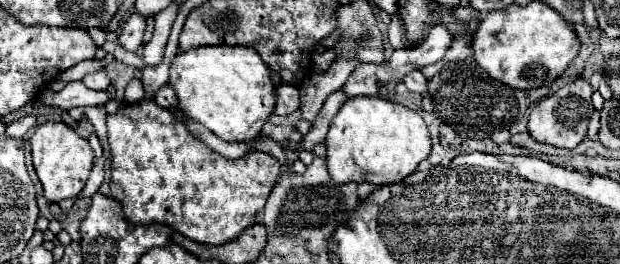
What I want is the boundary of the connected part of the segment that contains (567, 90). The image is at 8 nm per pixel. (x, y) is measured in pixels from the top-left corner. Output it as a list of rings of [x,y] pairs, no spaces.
[[[574,78],[548,98],[542,98],[530,112],[528,118],[528,132],[542,144],[552,144],[558,148],[576,148],[588,128],[588,118],[592,114],[592,86],[586,78]]]

